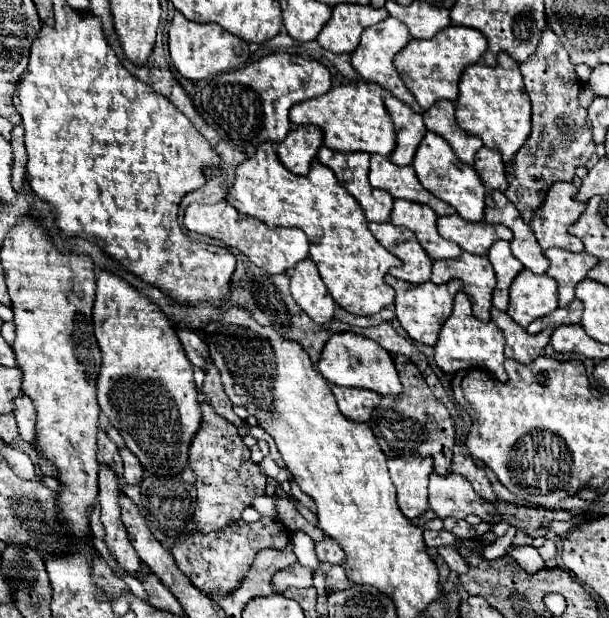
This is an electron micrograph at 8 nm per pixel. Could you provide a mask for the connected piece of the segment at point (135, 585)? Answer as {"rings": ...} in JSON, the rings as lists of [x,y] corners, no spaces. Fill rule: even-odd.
{"rings":[[[122,575],[122,580],[130,587],[131,591],[137,598],[141,600],[145,600],[145,602],[149,602],[147,598],[147,594],[142,586],[140,580],[135,577],[129,575]]]}

